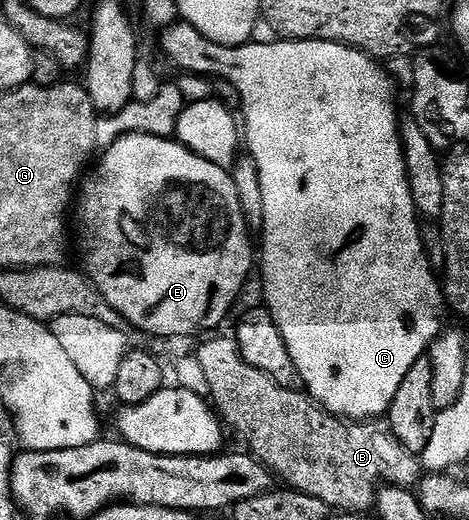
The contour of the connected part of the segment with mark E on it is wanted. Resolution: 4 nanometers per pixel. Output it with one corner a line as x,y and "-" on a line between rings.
134,132
114,141
109,147
103,148
100,164
96,167
96,175
83,180
78,187
78,202
74,207
74,219
80,222
80,247
88,254
86,274
96,284
98,293
118,309
125,324
129,328
137,327
148,335
192,335
195,331
208,331
211,327
221,326
228,312
237,306
236,298
252,271
252,239
242,205
238,205
238,189
234,189
231,174
225,168
214,165
202,157
198,157
190,149
186,149
175,138
143,135

